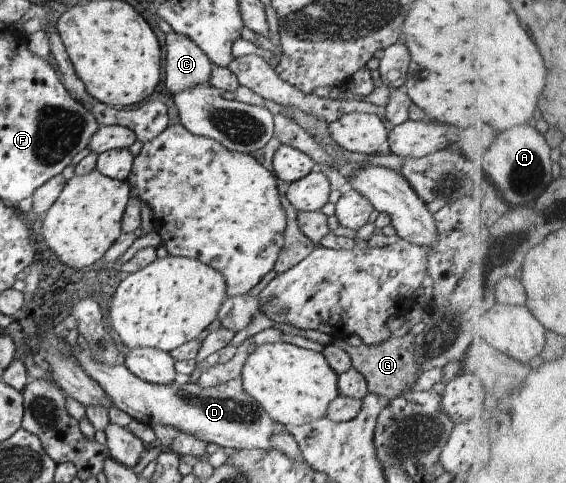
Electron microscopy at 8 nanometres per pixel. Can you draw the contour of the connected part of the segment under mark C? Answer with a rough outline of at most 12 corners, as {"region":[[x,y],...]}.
{"region":[[166,35],[164,84],[173,95],[209,84],[214,66],[188,36]]}

